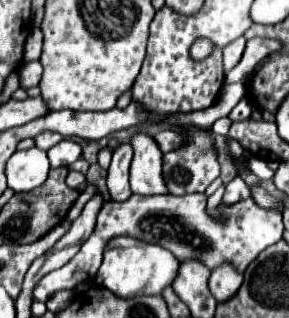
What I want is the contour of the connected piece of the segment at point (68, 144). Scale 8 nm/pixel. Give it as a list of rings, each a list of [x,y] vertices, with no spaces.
[[[61,139],[55,147],[47,151],[51,167],[69,167],[81,157],[81,147],[71,139]]]

